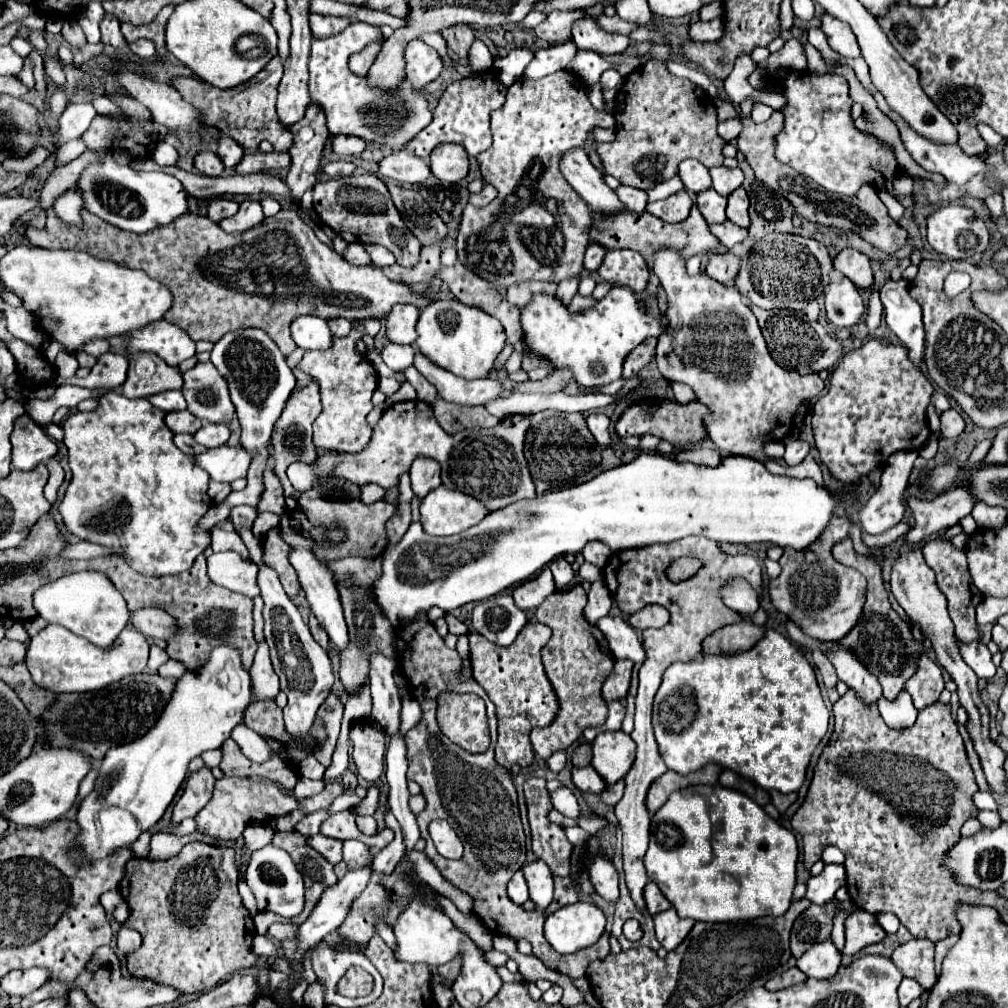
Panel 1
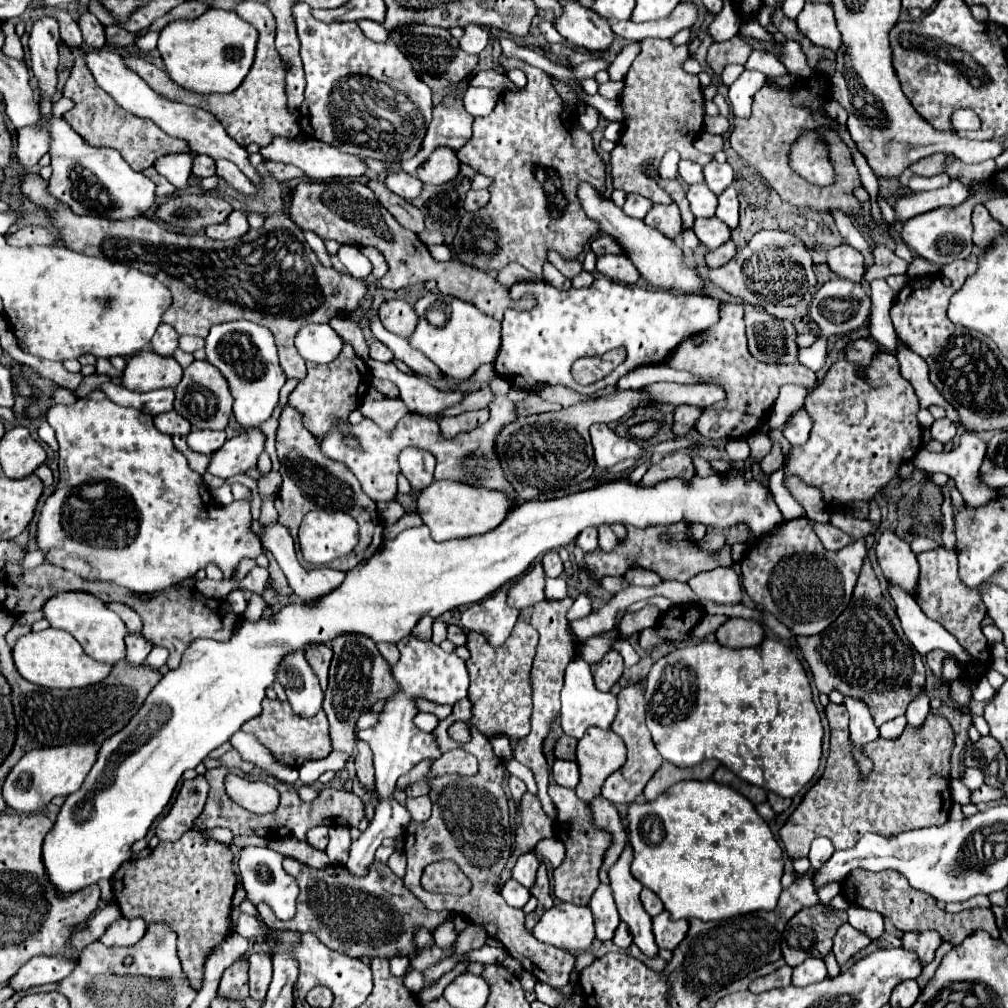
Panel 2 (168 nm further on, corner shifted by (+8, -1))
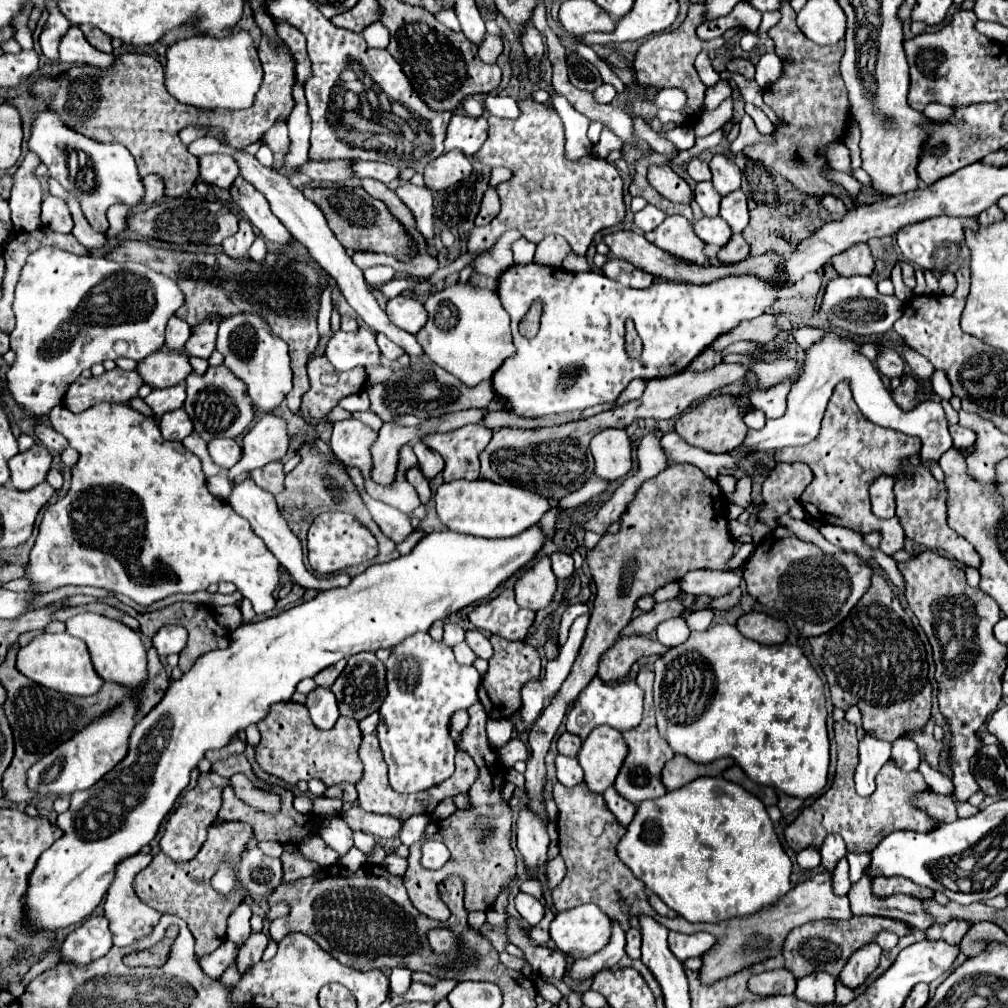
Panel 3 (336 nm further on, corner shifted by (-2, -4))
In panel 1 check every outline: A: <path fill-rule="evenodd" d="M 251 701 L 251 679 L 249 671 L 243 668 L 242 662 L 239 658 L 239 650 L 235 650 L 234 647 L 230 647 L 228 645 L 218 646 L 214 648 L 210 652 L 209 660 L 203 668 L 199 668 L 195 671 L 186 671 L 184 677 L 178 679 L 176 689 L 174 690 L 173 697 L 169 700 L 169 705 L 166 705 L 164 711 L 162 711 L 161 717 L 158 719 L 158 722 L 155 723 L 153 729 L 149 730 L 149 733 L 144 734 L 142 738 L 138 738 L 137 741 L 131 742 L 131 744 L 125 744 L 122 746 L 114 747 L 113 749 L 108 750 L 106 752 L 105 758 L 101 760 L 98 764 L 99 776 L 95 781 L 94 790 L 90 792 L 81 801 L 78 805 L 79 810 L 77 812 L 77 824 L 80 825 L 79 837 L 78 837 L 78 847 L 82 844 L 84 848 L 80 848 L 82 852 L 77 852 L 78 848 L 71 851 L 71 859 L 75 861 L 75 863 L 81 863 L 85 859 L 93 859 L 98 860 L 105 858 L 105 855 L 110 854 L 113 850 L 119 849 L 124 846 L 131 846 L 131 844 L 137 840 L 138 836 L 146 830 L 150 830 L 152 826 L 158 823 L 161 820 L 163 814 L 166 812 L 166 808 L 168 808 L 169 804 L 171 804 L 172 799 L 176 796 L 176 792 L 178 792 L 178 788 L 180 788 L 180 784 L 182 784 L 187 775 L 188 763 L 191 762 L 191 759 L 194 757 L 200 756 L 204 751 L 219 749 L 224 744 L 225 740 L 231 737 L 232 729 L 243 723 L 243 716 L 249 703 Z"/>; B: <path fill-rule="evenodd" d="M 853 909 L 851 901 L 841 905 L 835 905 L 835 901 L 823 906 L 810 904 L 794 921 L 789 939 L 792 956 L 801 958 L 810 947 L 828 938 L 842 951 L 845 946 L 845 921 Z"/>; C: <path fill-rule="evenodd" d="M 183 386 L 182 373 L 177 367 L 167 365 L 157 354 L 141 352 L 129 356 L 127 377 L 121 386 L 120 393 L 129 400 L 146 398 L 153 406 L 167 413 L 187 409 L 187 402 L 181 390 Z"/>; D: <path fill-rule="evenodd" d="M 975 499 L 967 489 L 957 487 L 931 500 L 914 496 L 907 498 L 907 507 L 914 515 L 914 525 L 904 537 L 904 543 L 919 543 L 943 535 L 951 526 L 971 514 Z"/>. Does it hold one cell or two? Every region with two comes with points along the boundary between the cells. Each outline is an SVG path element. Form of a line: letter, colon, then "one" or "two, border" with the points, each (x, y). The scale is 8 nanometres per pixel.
A: one
B: two, border (849, 912), (846, 909), (841, 909), (834, 916), (830, 932), (831, 937)
C: two, border (180, 390), (160, 391), (147, 399)
D: one

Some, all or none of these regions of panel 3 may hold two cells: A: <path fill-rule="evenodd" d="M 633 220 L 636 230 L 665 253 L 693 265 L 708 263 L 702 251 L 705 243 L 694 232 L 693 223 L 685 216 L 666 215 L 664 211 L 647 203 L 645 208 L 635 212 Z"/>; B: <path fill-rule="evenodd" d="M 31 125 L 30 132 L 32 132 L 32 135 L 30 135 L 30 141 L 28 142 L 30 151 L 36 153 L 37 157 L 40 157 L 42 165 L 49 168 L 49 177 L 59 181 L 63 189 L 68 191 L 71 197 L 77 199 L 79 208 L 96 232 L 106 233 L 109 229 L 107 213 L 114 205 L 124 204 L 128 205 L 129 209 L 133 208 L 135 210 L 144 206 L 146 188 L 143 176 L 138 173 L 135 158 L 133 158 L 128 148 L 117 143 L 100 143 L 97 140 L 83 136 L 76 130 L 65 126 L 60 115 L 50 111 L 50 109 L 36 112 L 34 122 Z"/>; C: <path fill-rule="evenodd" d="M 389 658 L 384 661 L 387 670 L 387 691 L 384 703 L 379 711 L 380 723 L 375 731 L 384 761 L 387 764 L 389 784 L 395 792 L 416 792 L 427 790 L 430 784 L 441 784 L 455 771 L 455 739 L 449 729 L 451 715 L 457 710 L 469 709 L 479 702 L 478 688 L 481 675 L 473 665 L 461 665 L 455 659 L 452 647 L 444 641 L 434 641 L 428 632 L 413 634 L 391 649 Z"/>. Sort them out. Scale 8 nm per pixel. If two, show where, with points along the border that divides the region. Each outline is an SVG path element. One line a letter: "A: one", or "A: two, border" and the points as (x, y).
A: two, border (667, 215), (653, 229), (643, 233)
B: one
C: one

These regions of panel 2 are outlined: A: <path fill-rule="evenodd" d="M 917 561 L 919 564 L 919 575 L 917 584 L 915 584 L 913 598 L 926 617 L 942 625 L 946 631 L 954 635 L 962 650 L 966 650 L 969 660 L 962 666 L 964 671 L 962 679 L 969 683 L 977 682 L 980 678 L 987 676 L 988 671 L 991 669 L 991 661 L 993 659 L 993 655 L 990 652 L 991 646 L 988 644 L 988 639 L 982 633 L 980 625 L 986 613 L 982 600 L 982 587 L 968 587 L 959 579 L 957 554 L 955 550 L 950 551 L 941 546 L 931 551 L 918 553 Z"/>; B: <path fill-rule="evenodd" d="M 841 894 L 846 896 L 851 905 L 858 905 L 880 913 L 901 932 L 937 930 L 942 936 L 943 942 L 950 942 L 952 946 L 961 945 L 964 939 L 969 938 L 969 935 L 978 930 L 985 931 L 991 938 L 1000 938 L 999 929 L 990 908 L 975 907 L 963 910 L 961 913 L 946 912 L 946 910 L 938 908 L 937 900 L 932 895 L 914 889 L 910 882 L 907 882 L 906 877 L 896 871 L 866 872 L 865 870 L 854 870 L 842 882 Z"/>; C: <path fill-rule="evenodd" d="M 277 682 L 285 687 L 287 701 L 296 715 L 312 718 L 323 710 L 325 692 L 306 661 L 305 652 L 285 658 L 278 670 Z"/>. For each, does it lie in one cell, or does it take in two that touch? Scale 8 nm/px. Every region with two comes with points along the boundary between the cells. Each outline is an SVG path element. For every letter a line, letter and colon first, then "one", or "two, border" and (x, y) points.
A: one
B: one
C: one

